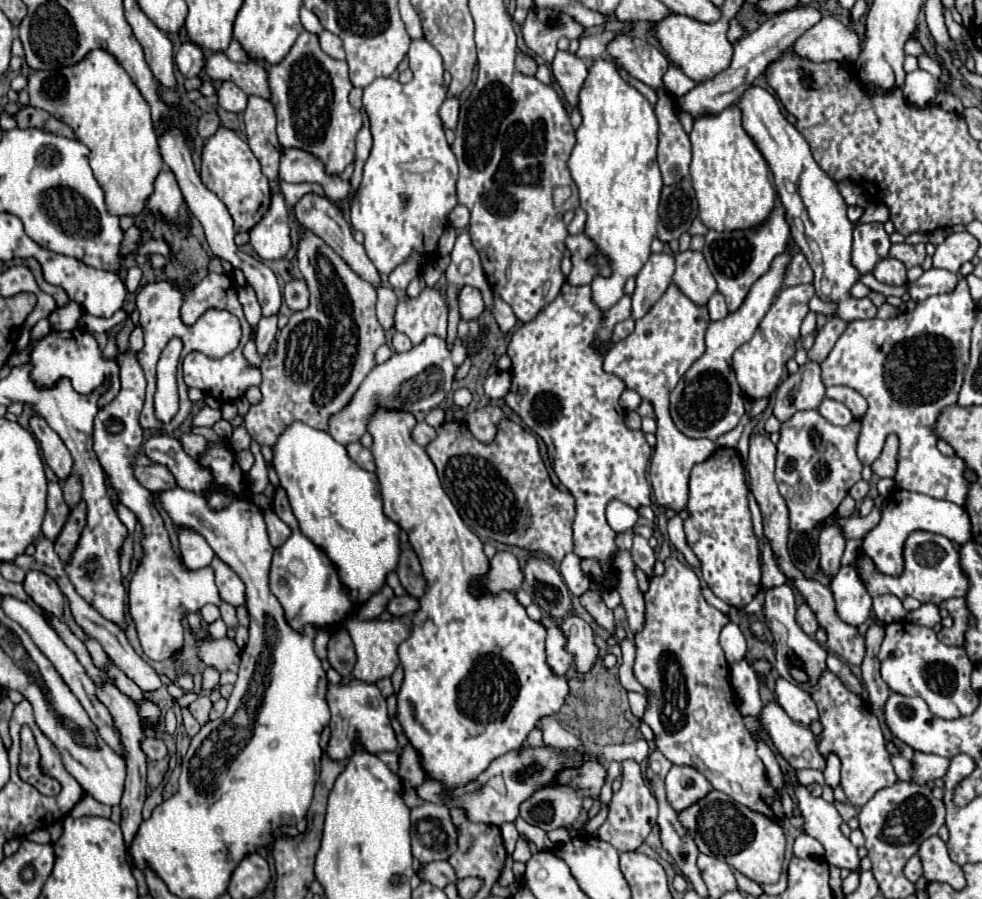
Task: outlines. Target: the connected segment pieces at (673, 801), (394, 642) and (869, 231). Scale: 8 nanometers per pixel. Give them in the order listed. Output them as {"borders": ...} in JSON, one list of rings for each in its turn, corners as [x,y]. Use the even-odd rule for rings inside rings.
{"borders":[[[[672,765],[666,775],[666,791],[670,805],[680,813],[704,799],[712,791],[712,785],[694,767]]],[[[408,615],[390,619],[390,621],[358,621],[350,617],[346,621],[346,629],[354,641],[356,657],[358,657],[352,675],[360,681],[376,683],[382,677],[390,677],[398,667],[398,645],[410,637],[412,621]]],[[[858,223],[854,227],[852,265],[860,273],[870,273],[880,259],[888,257],[890,245],[890,235],[882,223]]]]}

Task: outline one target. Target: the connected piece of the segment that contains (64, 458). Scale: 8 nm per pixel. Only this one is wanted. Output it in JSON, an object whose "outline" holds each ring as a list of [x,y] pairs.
{"outline":[[[40,415],[30,417],[30,429],[32,429],[34,437],[40,443],[40,449],[44,453],[44,459],[46,459],[48,467],[60,479],[66,479],[70,475],[70,471],[72,471],[72,455],[68,453],[64,441],[50,429],[46,419],[40,417]]]}

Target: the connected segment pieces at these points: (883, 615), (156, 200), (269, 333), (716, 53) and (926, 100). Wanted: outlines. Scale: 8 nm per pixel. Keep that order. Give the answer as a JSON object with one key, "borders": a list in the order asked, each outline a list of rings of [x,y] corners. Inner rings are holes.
{"borders":[[[[878,595],[874,597],[874,613],[878,619],[882,619],[884,623],[892,623],[892,621],[900,621],[908,617],[908,611],[902,607],[902,601],[896,595]]],[[[162,171],[156,177],[154,183],[154,193],[148,199],[148,209],[154,213],[162,213],[174,223],[188,225],[188,219],[180,219],[180,207],[184,205],[184,197],[178,189],[178,183],[172,175],[172,171]]],[[[268,317],[258,323],[258,335],[256,335],[256,349],[260,353],[260,357],[266,357],[268,351],[270,351],[270,345],[276,337],[276,331],[278,331],[278,325],[276,325],[276,317]]],[[[670,15],[664,21],[656,23],[656,37],[664,51],[670,55],[670,59],[682,67],[682,71],[694,79],[694,81],[706,81],[712,79],[716,73],[724,71],[730,65],[732,59],[732,45],[726,39],[728,31],[728,19],[722,17],[716,23],[700,23],[692,21],[684,15]]],[[[922,69],[912,71],[906,75],[902,91],[910,105],[926,107],[926,105],[932,105],[938,95],[938,79],[934,79],[928,71],[922,71]]]]}

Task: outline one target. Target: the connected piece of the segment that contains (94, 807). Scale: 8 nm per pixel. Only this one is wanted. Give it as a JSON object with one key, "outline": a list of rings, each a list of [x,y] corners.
{"outline":[[[84,795],[82,801],[72,809],[72,817],[84,817],[84,815],[98,815],[98,817],[110,817],[112,813],[112,807],[110,805],[104,805],[104,803],[98,803],[94,797],[90,795]]]}

